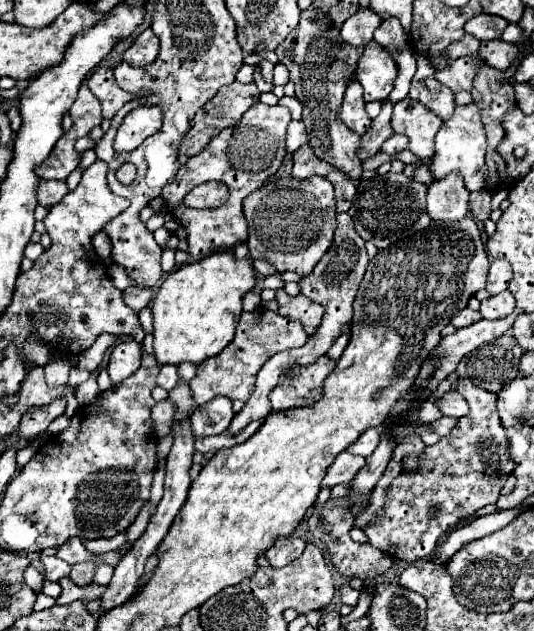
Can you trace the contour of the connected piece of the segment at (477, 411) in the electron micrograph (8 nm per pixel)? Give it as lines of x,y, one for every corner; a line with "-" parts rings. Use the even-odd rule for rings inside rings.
468,378
460,380
456,390
470,404
468,416
460,418
448,436
422,450
416,470
402,472
392,480
386,488
386,504
378,512
378,520
364,526
368,542
392,558
414,562
430,556
450,524
498,500
506,478
514,470
496,410
496,394
478,388
-
432,504
440,510
434,518
428,516

